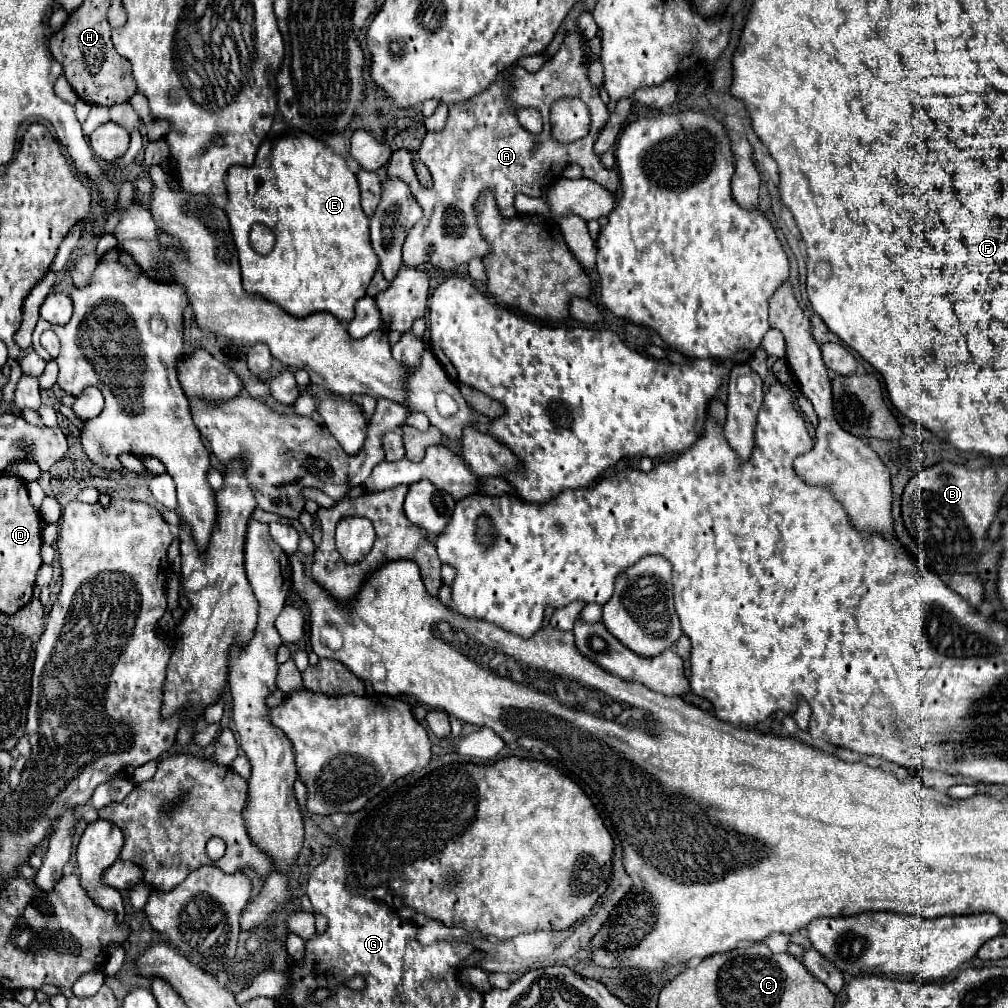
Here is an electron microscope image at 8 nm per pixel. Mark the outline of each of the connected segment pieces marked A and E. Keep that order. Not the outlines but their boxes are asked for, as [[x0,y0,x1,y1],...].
[[387,34,619,270],[225,134,379,322]]

